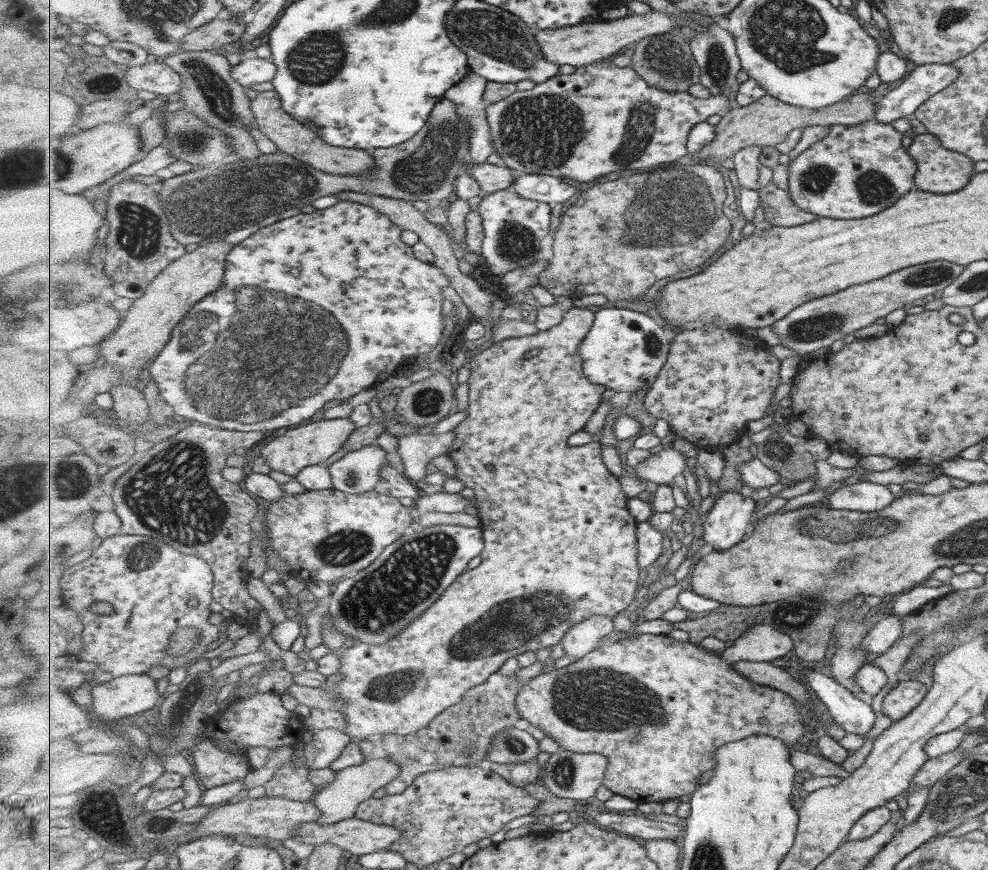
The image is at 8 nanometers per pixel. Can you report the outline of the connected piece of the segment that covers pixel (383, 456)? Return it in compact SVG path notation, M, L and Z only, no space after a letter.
M376 444L361 447L356 451L347 452L341 460L329 466L334 488L349 494L363 494L375 490L376 484L382 479L382 470L388 464L387 451Z

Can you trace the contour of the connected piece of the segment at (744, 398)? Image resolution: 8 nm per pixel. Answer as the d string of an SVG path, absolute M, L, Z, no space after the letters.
M708 326L701 329L685 330L679 332L674 336L672 345L670 346L670 357L659 373L657 380L649 386L644 398L644 408L655 418L663 418L669 424L669 428L675 432L675 434L683 439L697 444L698 449L708 449L714 446L728 446L732 443L738 442L741 436L746 432L747 424L751 420L761 420L769 413L769 406L771 405L772 396L777 390L777 386L781 384L781 378L779 378L779 370L781 370L781 360L768 353L768 346L765 343L757 340L756 337L751 339L742 338L742 336L733 336L729 328Z

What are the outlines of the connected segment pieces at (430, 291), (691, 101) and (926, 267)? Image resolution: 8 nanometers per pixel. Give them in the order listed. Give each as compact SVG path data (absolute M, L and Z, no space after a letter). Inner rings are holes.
M338 202L328 208L299 213L261 227L249 238L235 245L227 257L226 275L221 288L200 300L190 310L186 318L174 328L167 347L152 361L147 374L156 382L161 400L169 404L178 417L229 431L269 433L285 426L297 426L305 420L315 420L315 416L324 412L323 408L327 408L327 404L335 404L335 400L346 402L365 388L375 387L395 375L407 364L411 356L429 354L431 350L435 350L440 340L443 340L445 331L443 290L450 286L451 281L442 268L423 262L415 256L412 245L403 239L403 232L404 230L391 218L371 205ZM307 316L317 316L317 320L313 320L311 324L313 328L307 326L307 320L303 320Z
M599 62L579 67L573 74L555 76L531 90L515 92L486 109L492 142L502 164L513 173L535 173L560 178L572 178L588 183L619 170L659 169L675 165L676 160L689 154L688 143L693 128L706 122L709 116L723 115L735 104L723 96L701 99L689 92L667 92L651 87L633 68L619 68L612 62Z
M942 260L905 267L878 279L847 287L843 291L808 300L785 318L775 321L772 327L782 346L795 350L800 357L813 354L818 348L830 346L835 340L873 324L876 318L908 306L912 300L922 299L927 294L933 295L949 284L963 269L961 265Z

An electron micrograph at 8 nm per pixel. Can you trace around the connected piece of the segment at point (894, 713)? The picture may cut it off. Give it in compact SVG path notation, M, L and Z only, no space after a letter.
M901 681L882 697L881 712L893 722L915 708L927 692L927 685L919 681Z

